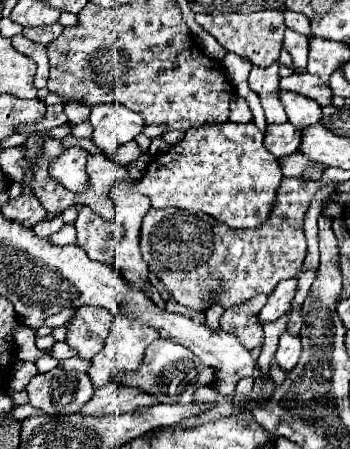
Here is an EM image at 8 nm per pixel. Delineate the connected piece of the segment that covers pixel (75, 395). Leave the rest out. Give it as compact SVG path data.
M55 368L35 376L29 386L29 404L51 416L77 414L93 396L95 388L87 374Z

